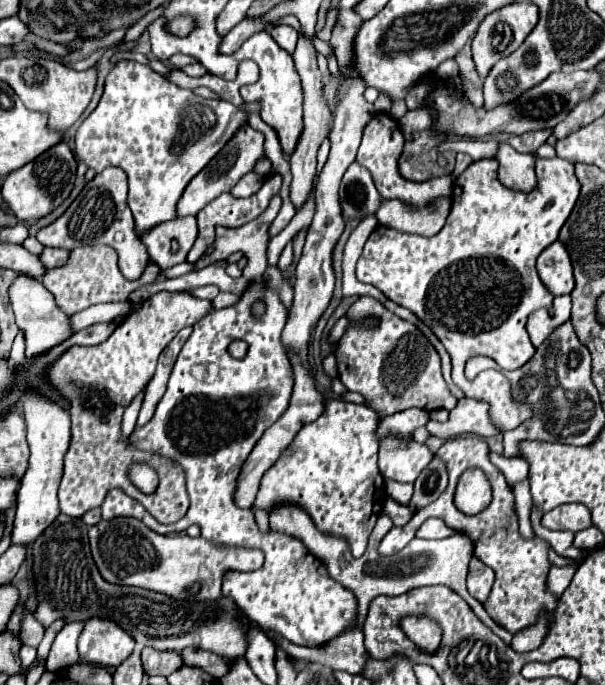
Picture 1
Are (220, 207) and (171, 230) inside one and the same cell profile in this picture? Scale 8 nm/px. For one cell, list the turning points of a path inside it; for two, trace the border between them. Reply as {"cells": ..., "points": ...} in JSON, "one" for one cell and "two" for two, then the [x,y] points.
{"cells":"two","points":[[187,262],[188,253],[190,252],[190,249],[192,249],[194,243],[196,242],[196,239],[198,238],[198,221],[196,219],[196,216]]}

